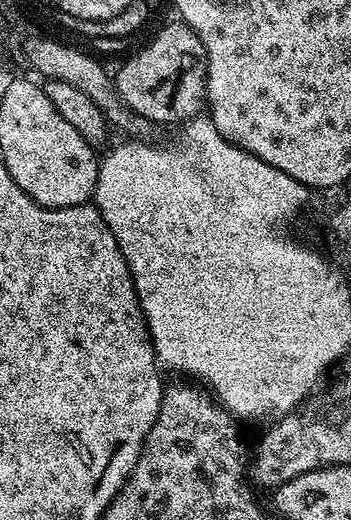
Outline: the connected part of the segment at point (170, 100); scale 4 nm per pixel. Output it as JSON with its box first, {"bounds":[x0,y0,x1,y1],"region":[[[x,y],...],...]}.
{"bounds":[112,23,206,125],"region":[[[184,23],[166,24],[135,56],[130,56],[122,64],[122,69],[112,80],[114,90],[130,111],[149,120],[151,125],[181,125],[194,119],[203,111],[206,99],[206,51],[200,38]]]}

